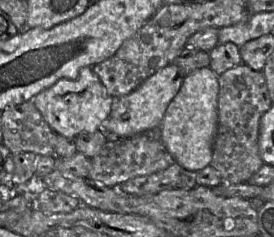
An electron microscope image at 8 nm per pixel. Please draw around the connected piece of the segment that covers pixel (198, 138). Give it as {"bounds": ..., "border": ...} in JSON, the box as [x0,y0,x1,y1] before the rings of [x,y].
{"bounds":[159,67,218,172],"border":[[[204,67],[186,75],[177,95],[167,106],[159,126],[159,139],[173,160],[198,172],[210,165],[218,130],[218,75]]]}

